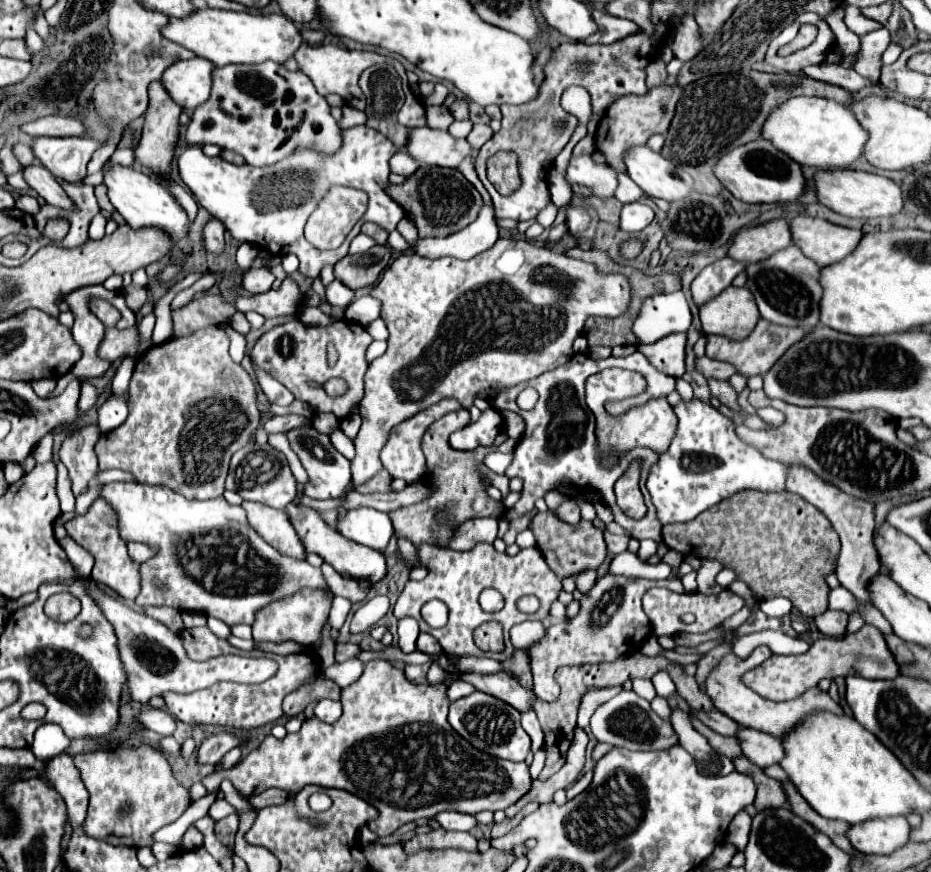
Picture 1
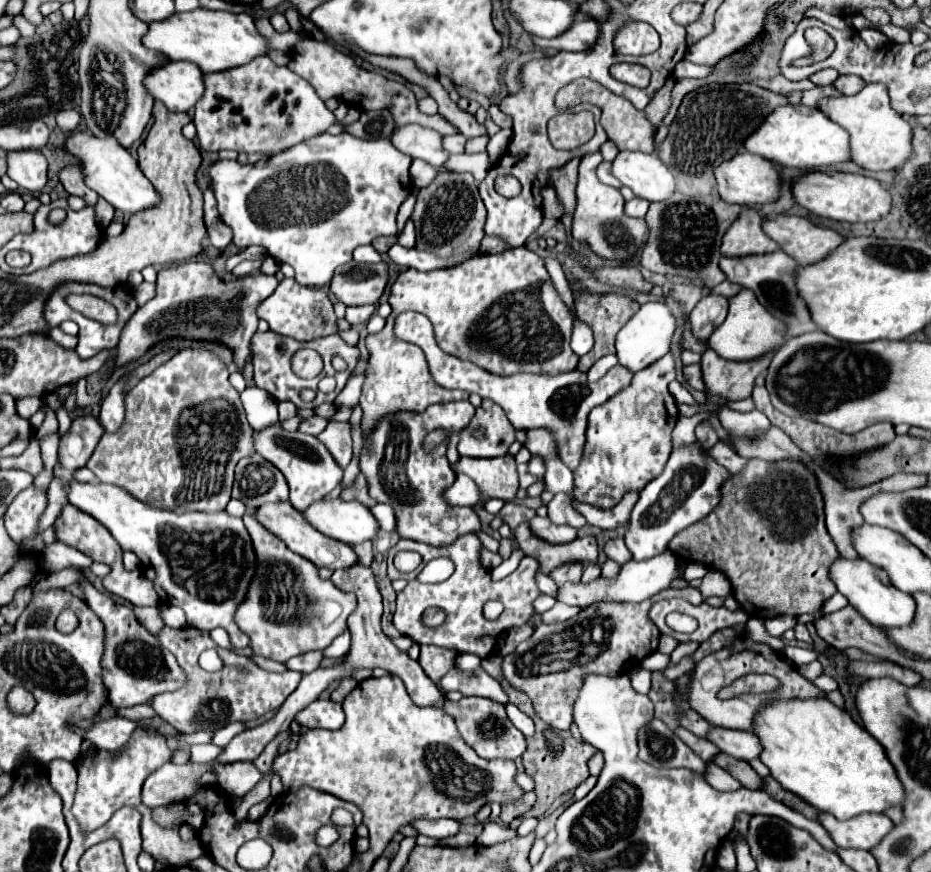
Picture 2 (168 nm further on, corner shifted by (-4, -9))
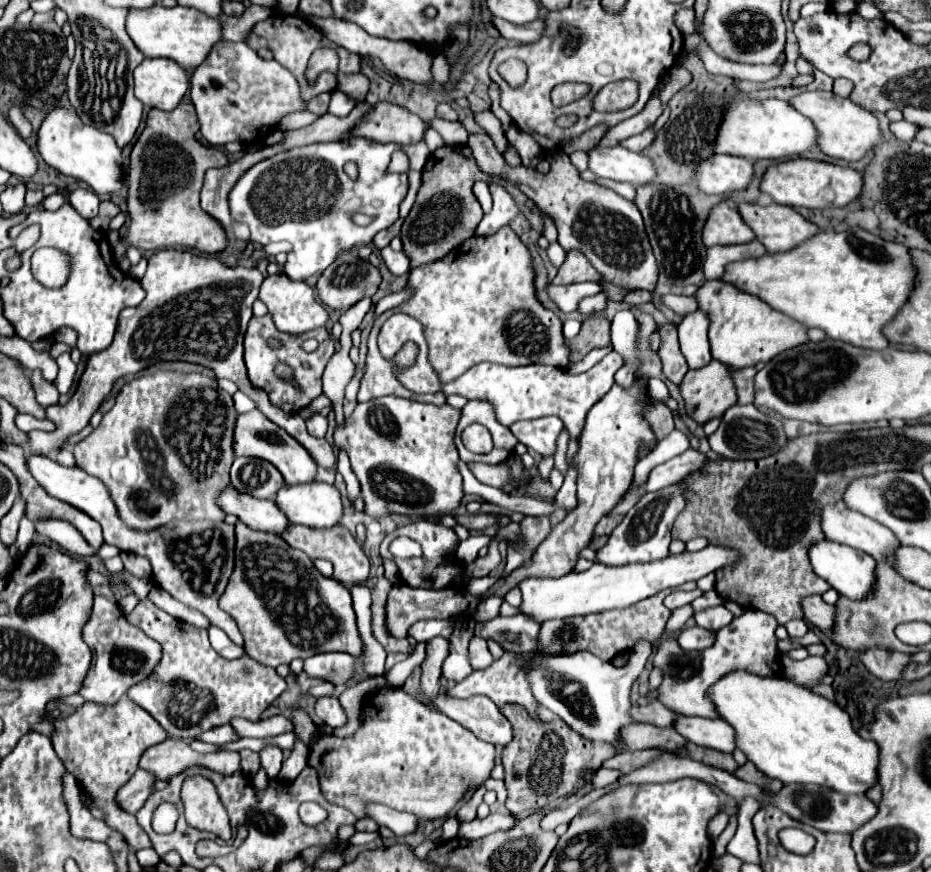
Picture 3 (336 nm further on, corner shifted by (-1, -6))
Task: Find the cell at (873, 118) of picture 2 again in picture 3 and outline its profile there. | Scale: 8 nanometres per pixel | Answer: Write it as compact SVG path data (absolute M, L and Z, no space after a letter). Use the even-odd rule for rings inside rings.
M803 92L791 98L789 104L813 122L817 128L817 148L831 158L861 160L865 152L873 150L881 142L877 118L869 110L853 104L849 98L841 98L833 92Z

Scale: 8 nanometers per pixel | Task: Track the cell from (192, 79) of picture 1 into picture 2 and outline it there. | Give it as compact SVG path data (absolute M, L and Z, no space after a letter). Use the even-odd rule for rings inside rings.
M170 61L152 71L144 85L168 111L190 111L204 95L204 73L188 61Z

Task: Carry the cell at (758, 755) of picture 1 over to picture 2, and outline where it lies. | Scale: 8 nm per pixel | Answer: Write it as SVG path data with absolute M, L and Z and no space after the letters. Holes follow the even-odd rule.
M716 727L716 731L712 731L712 735L708 735L708 739L712 743L716 743L722 753L728 753L742 761L758 759L764 749L760 739L750 731L746 733L746 731L732 731L732 729Z

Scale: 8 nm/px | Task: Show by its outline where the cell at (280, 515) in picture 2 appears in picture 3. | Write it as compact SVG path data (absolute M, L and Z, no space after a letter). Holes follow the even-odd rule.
M227 486L217 496L217 506L225 514L237 516L251 530L281 534L289 526L289 522L285 520L285 514L281 514L281 510L277 508L275 502L253 498L245 492L233 490L231 486Z

